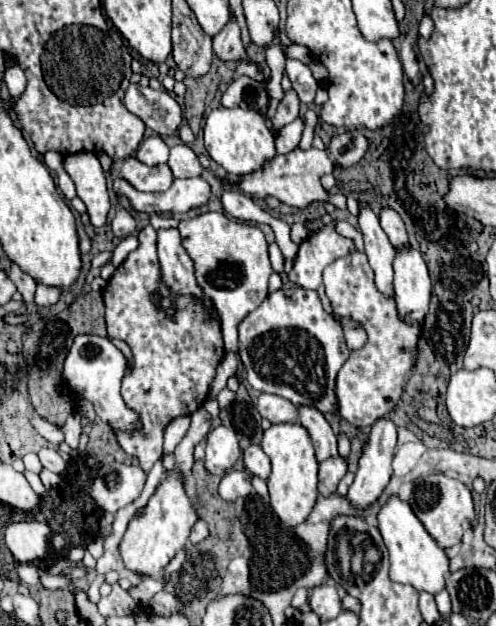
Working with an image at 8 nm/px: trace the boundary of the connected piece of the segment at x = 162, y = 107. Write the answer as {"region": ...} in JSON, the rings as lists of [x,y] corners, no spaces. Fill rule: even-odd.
{"region":[[[130,84],[124,96],[124,106],[162,138],[178,134],[184,118],[182,106],[176,102],[176,96],[164,88],[152,90],[142,88],[140,84]]]}

